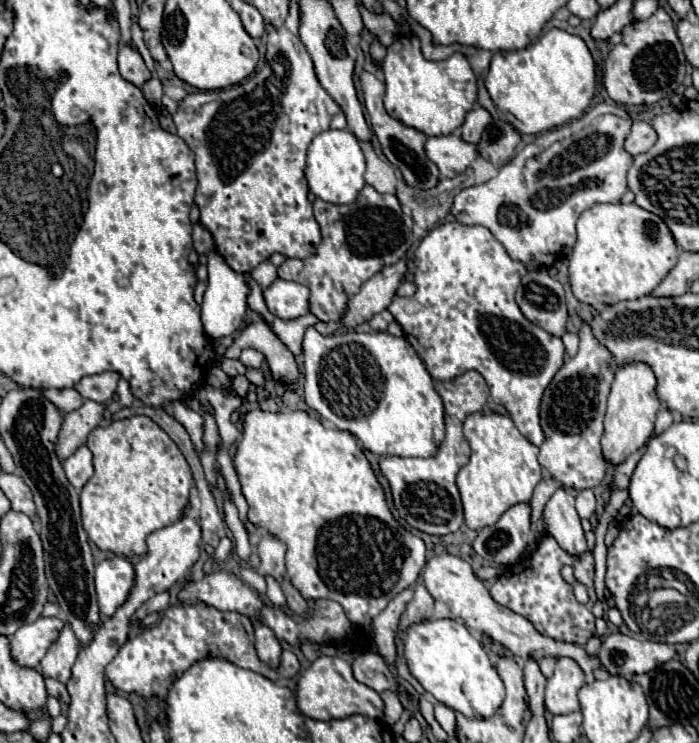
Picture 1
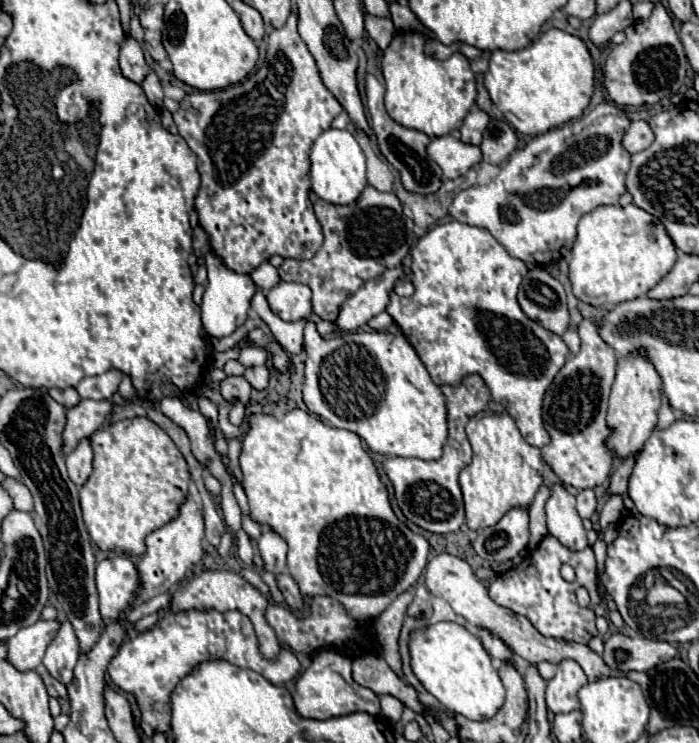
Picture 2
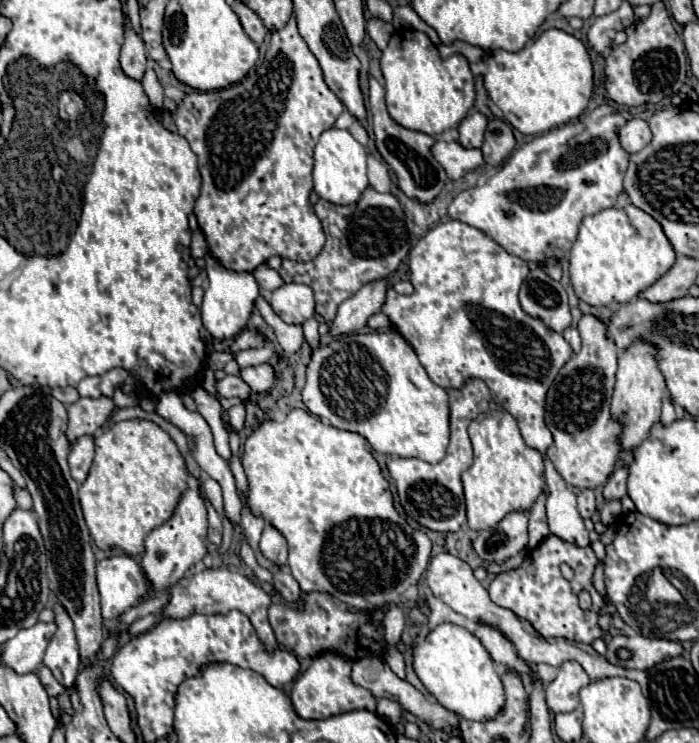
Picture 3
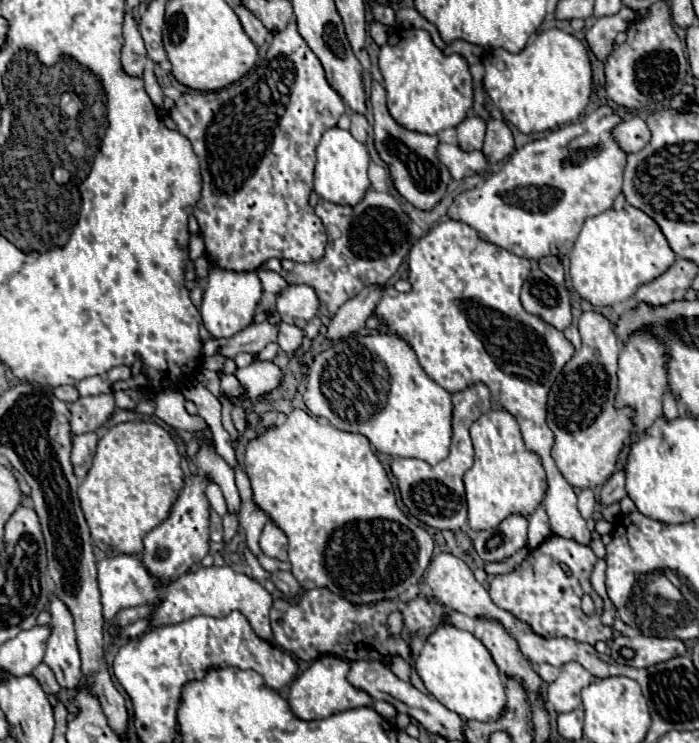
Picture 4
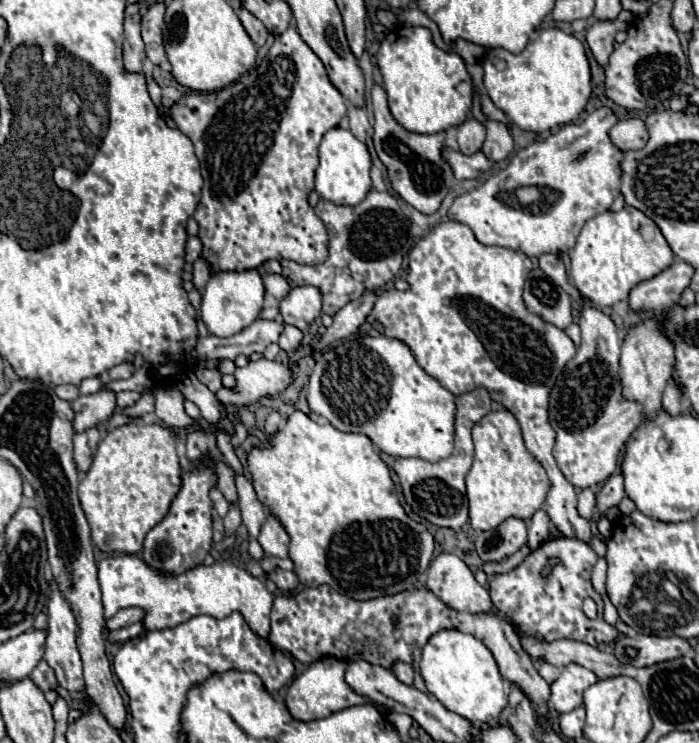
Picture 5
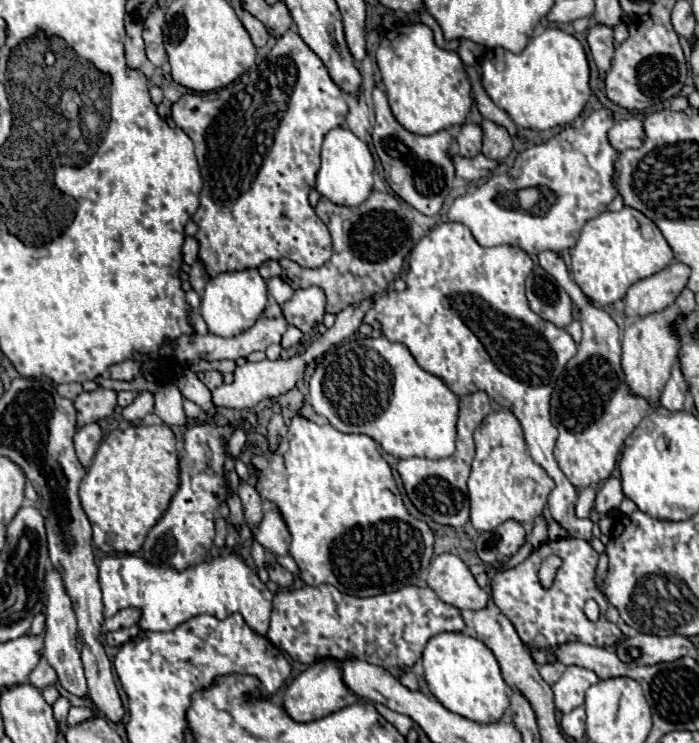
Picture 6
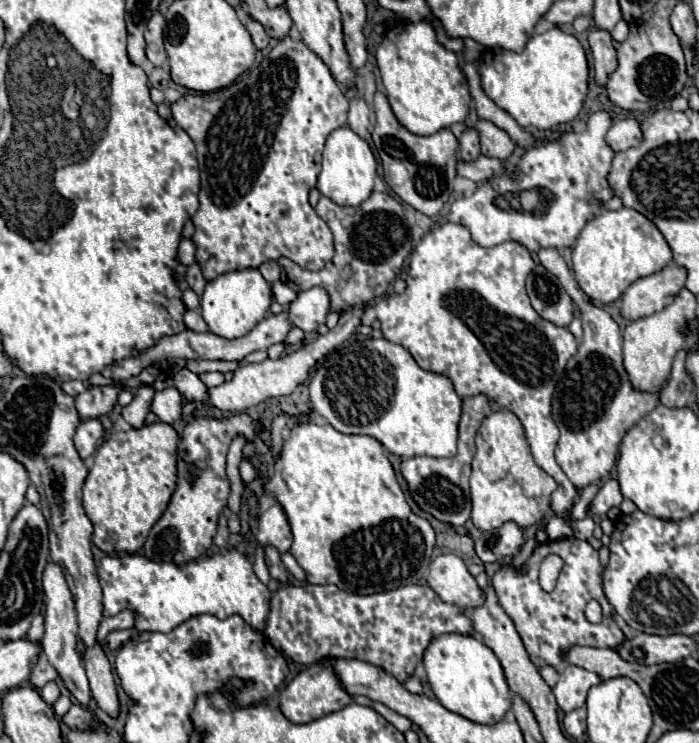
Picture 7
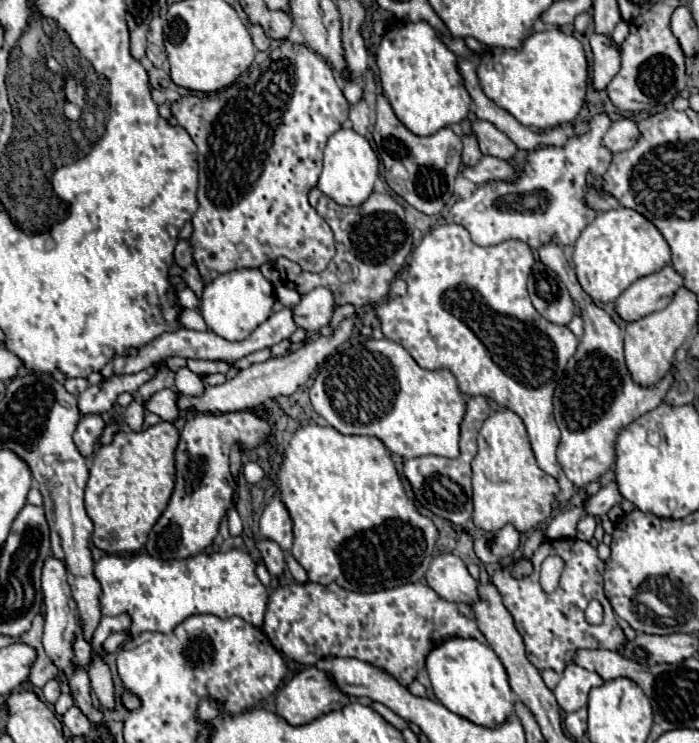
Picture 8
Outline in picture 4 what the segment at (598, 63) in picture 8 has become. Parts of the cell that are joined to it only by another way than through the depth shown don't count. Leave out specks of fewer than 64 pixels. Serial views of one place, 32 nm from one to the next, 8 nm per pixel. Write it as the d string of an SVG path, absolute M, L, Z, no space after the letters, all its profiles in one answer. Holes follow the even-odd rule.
M624 6L620 8L620 12L616 12L616 16L598 18L594 22L594 26L586 32L586 40L592 48L592 52L600 60L606 60L606 56L612 52L616 34L624 32L628 28L628 24L632 24L634 18L636 18L636 14L630 8L624 8Z

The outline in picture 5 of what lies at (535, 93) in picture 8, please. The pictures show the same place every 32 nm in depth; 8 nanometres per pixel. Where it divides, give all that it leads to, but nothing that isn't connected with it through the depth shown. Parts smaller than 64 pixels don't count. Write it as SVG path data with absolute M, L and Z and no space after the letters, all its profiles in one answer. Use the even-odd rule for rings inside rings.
M558 28L542 30L520 54L494 48L484 58L484 88L512 124L526 132L544 132L574 122L592 94L590 64L578 38Z

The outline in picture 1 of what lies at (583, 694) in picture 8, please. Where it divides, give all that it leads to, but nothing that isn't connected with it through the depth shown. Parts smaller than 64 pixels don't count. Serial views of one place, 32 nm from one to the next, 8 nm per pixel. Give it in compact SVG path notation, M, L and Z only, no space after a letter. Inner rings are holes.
M558 658L554 674L546 682L546 710L554 716L580 710L578 690L584 686L584 682L584 672L572 658Z

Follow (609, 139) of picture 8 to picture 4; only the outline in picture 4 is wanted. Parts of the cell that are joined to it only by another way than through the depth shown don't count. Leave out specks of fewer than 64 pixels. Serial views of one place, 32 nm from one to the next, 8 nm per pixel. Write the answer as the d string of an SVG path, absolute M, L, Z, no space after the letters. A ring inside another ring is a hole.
M634 116L634 118L630 118L630 120L622 122L622 124L618 124L614 128L614 136L616 136L616 140L618 140L618 144L620 144L620 148L624 152L638 152L650 140L648 126L638 116Z

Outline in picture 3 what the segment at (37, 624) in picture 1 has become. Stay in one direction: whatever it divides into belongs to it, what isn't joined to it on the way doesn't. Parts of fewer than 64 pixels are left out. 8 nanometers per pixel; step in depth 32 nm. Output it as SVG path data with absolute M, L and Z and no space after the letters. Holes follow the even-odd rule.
M36 622L32 628L20 630L12 640L2 644L2 662L18 674L38 670L52 632L56 632L54 622Z

